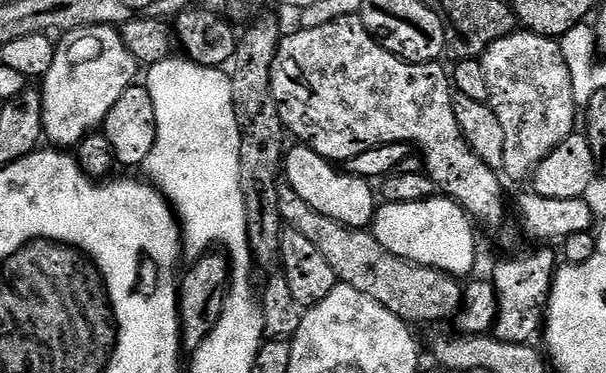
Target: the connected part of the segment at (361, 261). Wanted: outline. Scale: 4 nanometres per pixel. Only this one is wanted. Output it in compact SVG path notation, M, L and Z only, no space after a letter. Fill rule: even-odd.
M285 181L279 182L278 196L283 224L296 229L296 233L304 233L304 237L320 249L328 265L332 265L332 273L336 273L339 283L360 289L360 293L372 297L372 301L378 301L408 325L442 323L445 319L453 320L461 311L464 287L455 276L435 267L421 267L419 263L396 257L388 253L388 249L384 249L384 245L380 245L378 238L369 230L349 227L332 221L332 217L316 213L304 205L300 197L296 197Z

